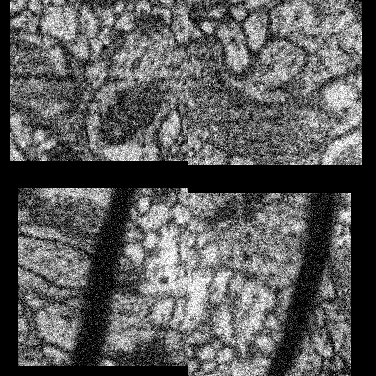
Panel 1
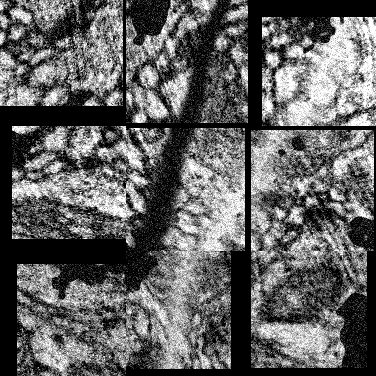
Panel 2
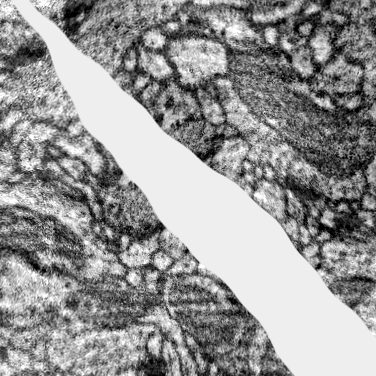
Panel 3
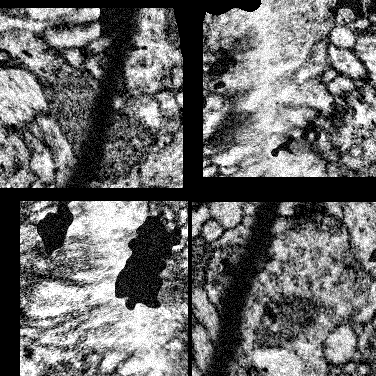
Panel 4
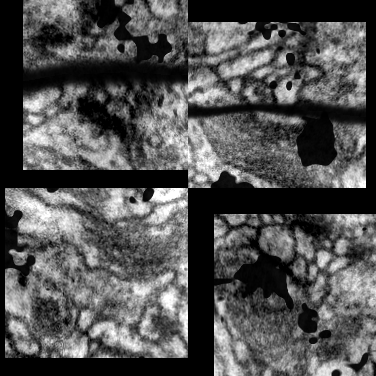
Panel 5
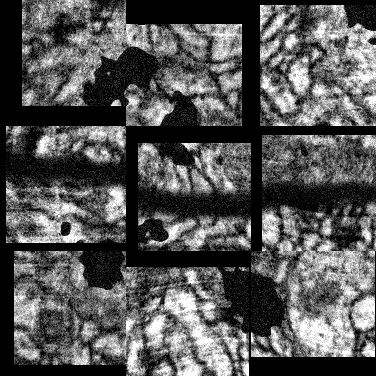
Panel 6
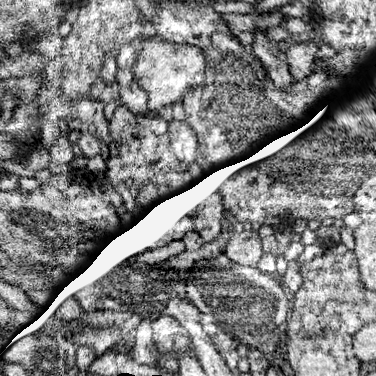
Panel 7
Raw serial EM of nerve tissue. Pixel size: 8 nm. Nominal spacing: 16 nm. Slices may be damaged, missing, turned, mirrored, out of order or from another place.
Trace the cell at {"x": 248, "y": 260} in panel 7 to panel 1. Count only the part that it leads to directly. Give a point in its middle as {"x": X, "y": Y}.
{"x": 60, "y": 22}

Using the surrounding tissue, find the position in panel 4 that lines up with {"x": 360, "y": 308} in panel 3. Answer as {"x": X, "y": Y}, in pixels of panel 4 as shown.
{"x": 300, "y": 344}

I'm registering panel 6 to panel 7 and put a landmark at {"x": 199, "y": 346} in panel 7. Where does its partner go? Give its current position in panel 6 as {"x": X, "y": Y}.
{"x": 196, "y": 340}

